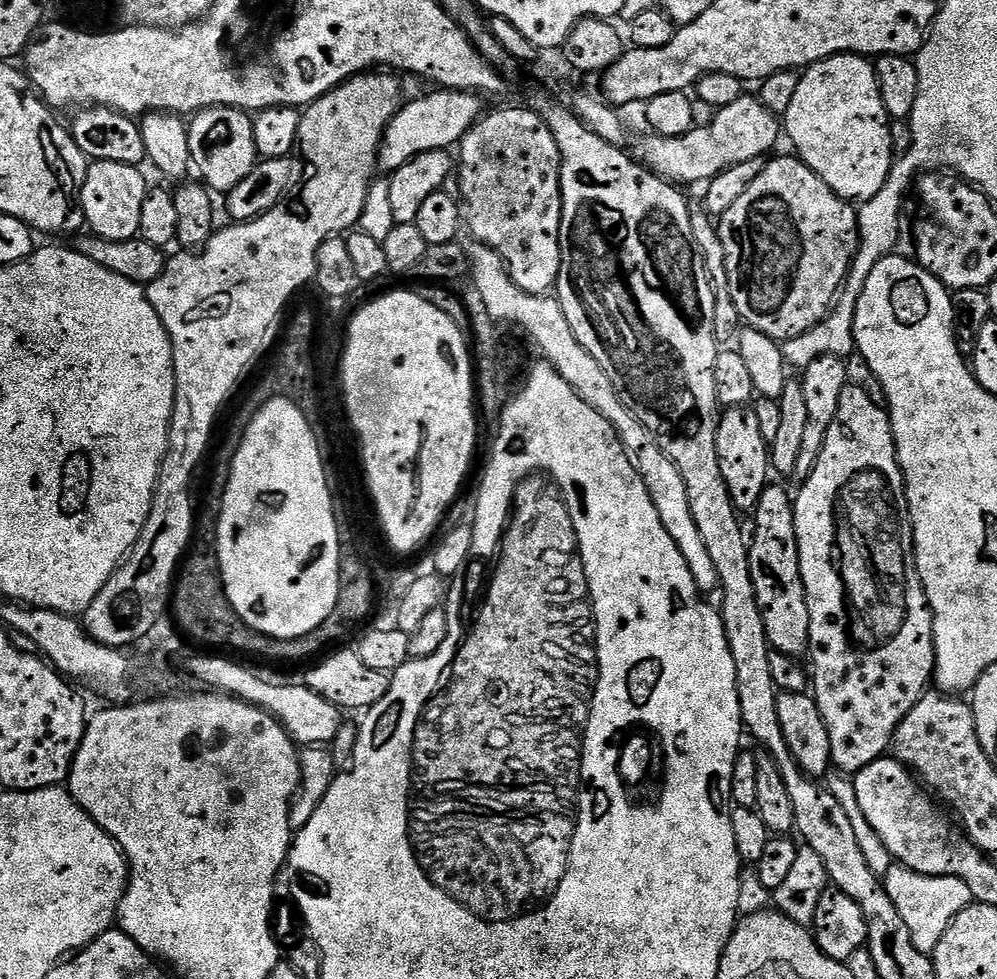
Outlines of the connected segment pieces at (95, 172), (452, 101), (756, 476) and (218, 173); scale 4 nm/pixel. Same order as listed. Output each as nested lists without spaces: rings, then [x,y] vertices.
[[[98,160],[89,163],[86,182],[80,191],[80,212],[88,219],[91,235],[101,240],[134,240],[140,235],[142,202],[150,187],[135,164]]]
[[[432,90],[418,100],[408,100],[393,116],[384,132],[384,141],[380,144],[379,167],[383,171],[385,168],[385,173],[391,174],[418,154],[426,154],[439,148],[448,150],[459,145],[460,139],[482,116],[480,100],[479,95],[471,92],[447,90]]]
[[[755,407],[727,409],[720,417],[716,445],[718,466],[722,470],[722,478],[726,478],[732,505],[736,507],[737,513],[751,513],[758,506],[758,498],[762,498],[765,488],[770,483],[770,444],[762,438]]]
[[[207,108],[195,113],[188,124],[188,141],[195,171],[200,171],[199,179],[215,193],[226,194],[254,170],[258,163],[254,146],[253,117],[242,108]]]

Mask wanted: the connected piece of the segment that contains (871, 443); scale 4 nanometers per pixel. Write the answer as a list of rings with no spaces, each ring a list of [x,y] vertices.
[[[856,382],[849,383],[842,390],[842,398],[838,398],[838,414],[834,414],[834,422],[826,434],[826,442],[822,446],[822,454],[814,466],[814,470],[803,481],[804,484],[794,496],[796,517],[796,537],[798,538],[798,558],[802,570],[802,582],[806,590],[806,606],[810,610],[810,638],[808,646],[812,664],[810,663],[810,688],[816,697],[818,710],[822,710],[822,718],[826,722],[826,730],[830,730],[830,750],[835,771],[845,774],[861,772],[870,762],[881,759],[884,751],[892,748],[892,739],[896,736],[898,726],[906,714],[920,699],[924,697],[930,681],[936,671],[936,643],[934,642],[934,626],[932,625],[932,609],[928,607],[928,599],[918,574],[916,565],[916,544],[912,541],[912,519],[908,509],[908,495],[904,489],[904,475],[896,457],[896,439],[892,433],[892,418],[883,407],[872,401],[872,396]]]

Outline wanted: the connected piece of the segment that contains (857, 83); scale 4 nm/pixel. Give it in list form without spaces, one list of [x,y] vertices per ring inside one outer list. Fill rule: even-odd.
[[[855,54],[831,56],[803,69],[798,91],[790,101],[790,110],[782,118],[782,128],[792,139],[795,155],[804,161],[834,194],[849,202],[863,202],[874,198],[886,182],[894,163],[892,129],[886,106],[882,102],[876,66],[871,59]]]

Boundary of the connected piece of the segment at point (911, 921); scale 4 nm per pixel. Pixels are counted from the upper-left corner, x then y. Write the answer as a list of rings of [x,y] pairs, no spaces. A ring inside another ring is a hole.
[[[899,862],[893,863],[889,872],[882,877],[882,883],[886,894],[890,894],[890,902],[894,902],[898,909],[902,922],[906,922],[914,947],[927,956],[936,951],[938,942],[942,942],[942,934],[950,930],[954,918],[958,918],[958,914],[962,914],[962,910],[974,902],[970,886],[966,886],[962,878],[918,874]]]

